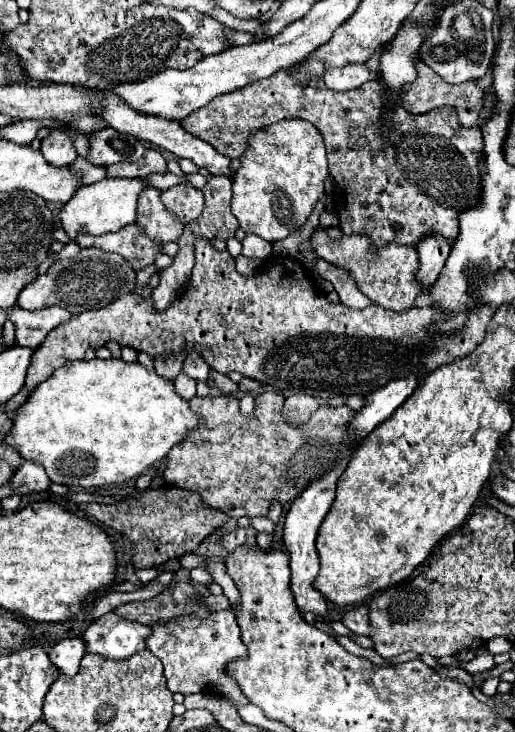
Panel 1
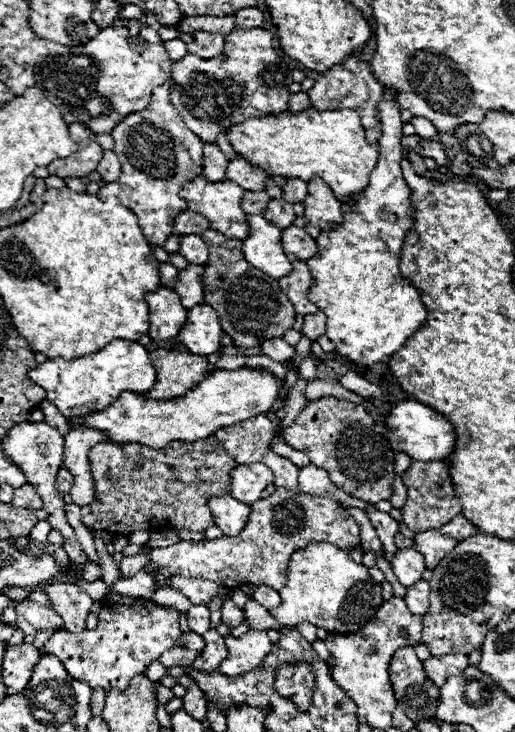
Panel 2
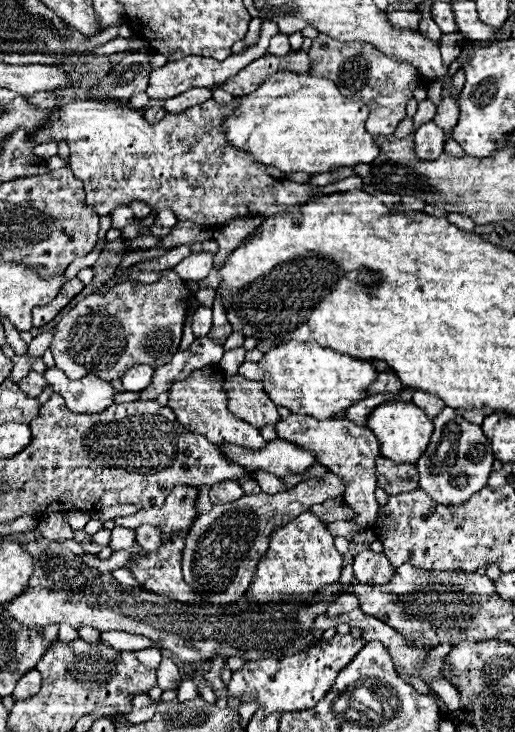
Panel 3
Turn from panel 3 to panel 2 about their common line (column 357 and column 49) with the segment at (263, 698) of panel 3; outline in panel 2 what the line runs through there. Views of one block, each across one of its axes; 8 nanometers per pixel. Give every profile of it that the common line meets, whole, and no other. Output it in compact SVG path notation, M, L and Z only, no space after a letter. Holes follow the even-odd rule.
M110 592L102 598L98 628L78 633L68 630L54 632L40 652L58 656L74 680L84 680L90 684L90 688L102 688L108 692L114 688L126 688L128 680L142 674L146 664L158 660L162 652L172 648L180 634L178 610L158 606L152 600L128 598Z

